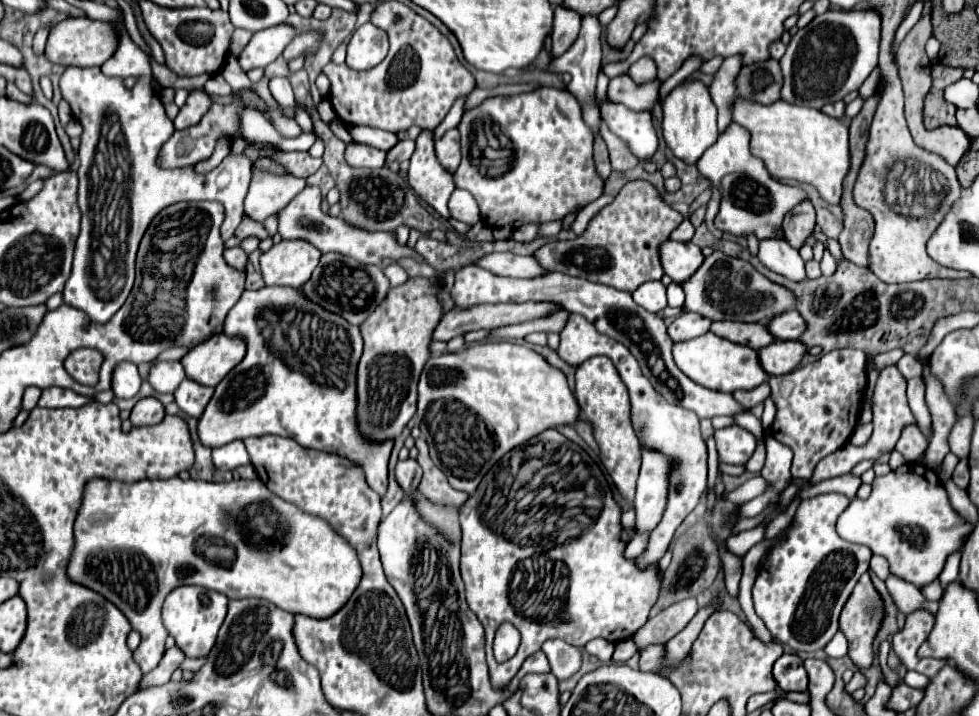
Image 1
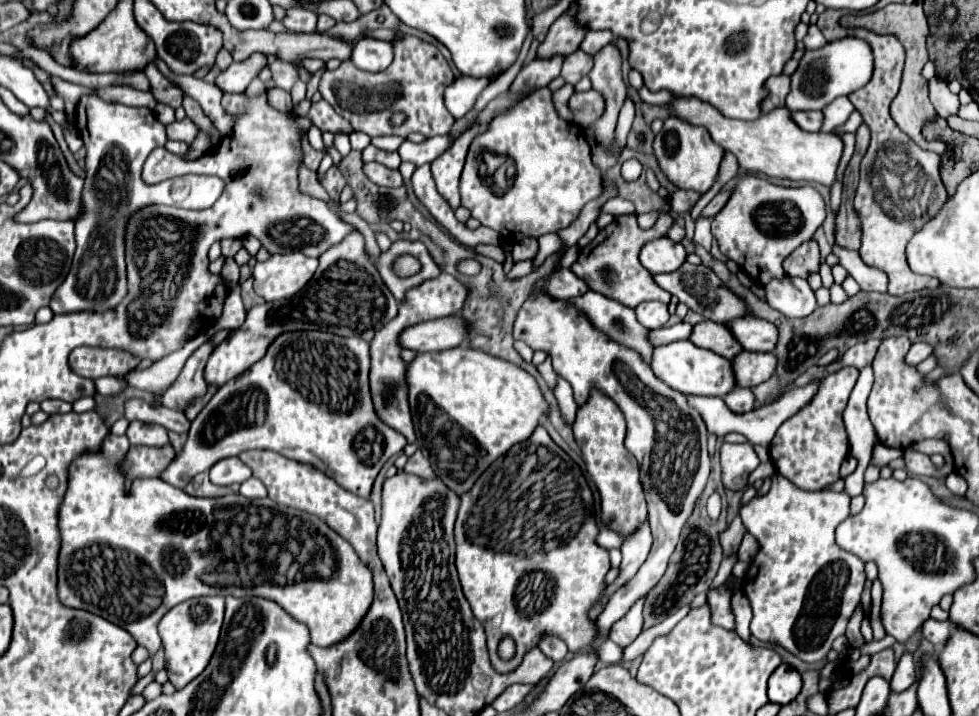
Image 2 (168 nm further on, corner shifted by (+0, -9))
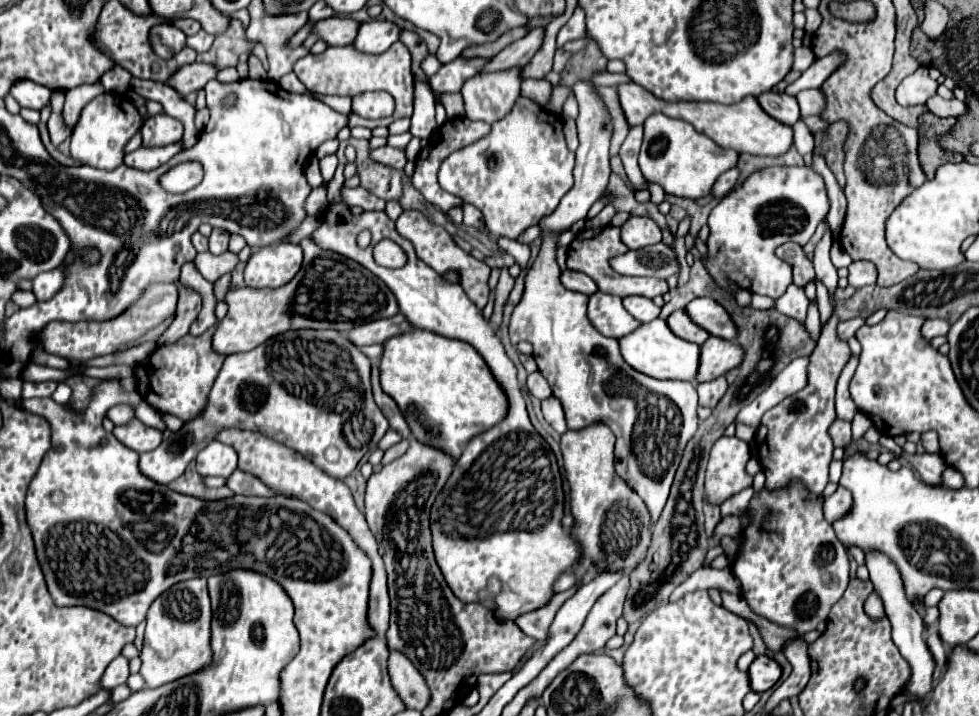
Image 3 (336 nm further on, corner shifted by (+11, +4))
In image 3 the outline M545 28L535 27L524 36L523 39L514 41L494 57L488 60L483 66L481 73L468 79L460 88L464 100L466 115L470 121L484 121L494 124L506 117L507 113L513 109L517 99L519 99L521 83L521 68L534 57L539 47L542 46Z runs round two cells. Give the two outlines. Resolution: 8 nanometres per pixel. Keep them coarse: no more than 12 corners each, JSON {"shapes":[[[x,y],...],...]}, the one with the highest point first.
{"shapes":[[[535,27],[488,60],[488,74],[524,67],[542,46]],[[521,68],[460,88],[470,121],[494,124],[519,99]]]}

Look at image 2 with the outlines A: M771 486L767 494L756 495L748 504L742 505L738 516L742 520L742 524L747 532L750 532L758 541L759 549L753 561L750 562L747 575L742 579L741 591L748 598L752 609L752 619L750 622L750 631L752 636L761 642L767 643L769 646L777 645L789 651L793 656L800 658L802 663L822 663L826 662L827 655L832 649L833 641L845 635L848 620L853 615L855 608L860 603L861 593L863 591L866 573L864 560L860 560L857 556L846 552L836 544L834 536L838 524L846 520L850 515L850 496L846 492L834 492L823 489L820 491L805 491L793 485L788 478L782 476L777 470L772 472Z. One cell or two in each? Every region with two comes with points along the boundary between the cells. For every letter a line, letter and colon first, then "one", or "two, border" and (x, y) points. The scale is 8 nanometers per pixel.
A: one

